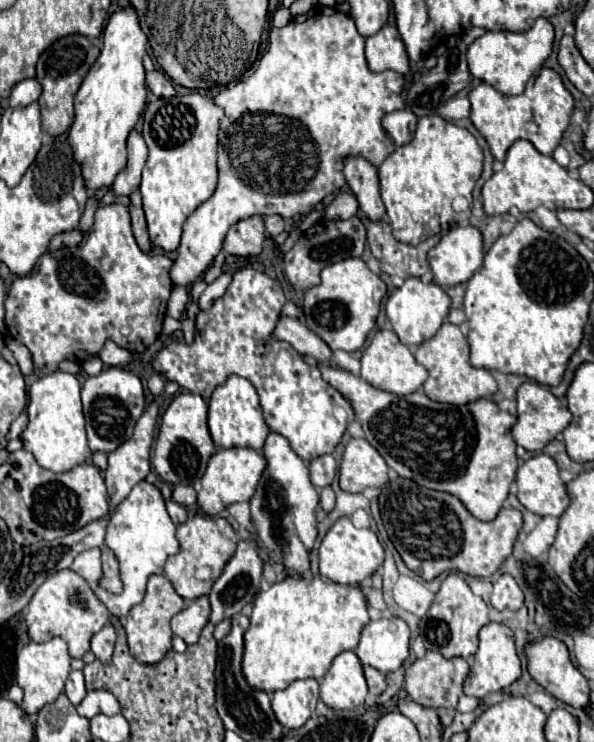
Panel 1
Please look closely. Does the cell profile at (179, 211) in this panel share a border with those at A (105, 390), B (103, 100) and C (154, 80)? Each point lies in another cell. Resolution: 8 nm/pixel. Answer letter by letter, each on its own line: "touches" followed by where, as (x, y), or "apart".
A: apart
B: touches (143, 111)
C: touches (164, 97)

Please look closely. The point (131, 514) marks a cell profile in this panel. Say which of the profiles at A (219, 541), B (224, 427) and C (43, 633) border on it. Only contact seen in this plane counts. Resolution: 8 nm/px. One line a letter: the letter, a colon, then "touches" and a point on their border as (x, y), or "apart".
A: touches (174, 554)
B: apart
C: touches (92, 590)

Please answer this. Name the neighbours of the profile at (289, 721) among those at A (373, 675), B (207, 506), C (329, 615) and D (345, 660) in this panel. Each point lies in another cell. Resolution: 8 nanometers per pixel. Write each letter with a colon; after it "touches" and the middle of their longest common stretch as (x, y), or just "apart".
A: apart
B: apart
C: touches (295, 681)
D: touches (319, 690)

